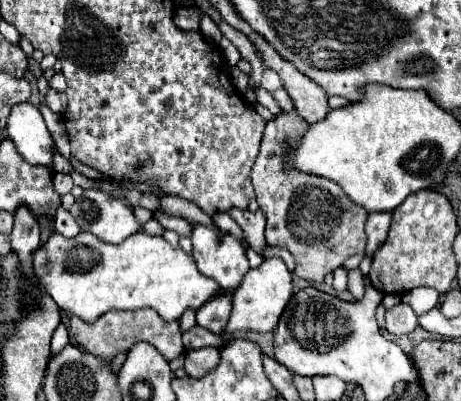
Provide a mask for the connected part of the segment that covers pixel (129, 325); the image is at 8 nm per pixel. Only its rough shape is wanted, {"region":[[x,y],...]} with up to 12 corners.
{"region":[[152,309],[70,319],[70,335],[104,361],[138,341],[166,361],[184,355],[180,323]]}

